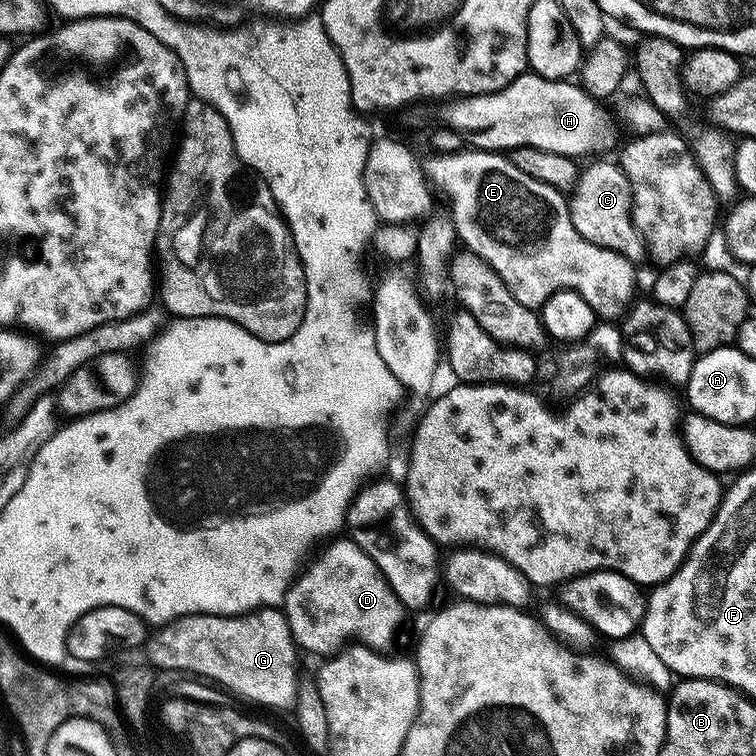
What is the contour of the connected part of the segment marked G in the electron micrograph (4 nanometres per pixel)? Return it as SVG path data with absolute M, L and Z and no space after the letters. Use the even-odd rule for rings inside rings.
M279 607L258 608L254 612L246 612L243 616L211 616L210 614L194 614L193 616L183 616L177 620L172 620L168 624L159 625L149 635L146 641L146 655L148 663L153 669L160 670L165 668L168 672L193 672L196 676L205 676L208 680L213 680L216 684L221 684L224 688L229 688L236 696L241 696L244 700L253 700L256 704L265 704L268 708L284 708L293 703L296 699L296 690L298 687L298 675L296 676L296 652L298 645L292 639L292 631L288 625L288 619L284 617L283 611Z

